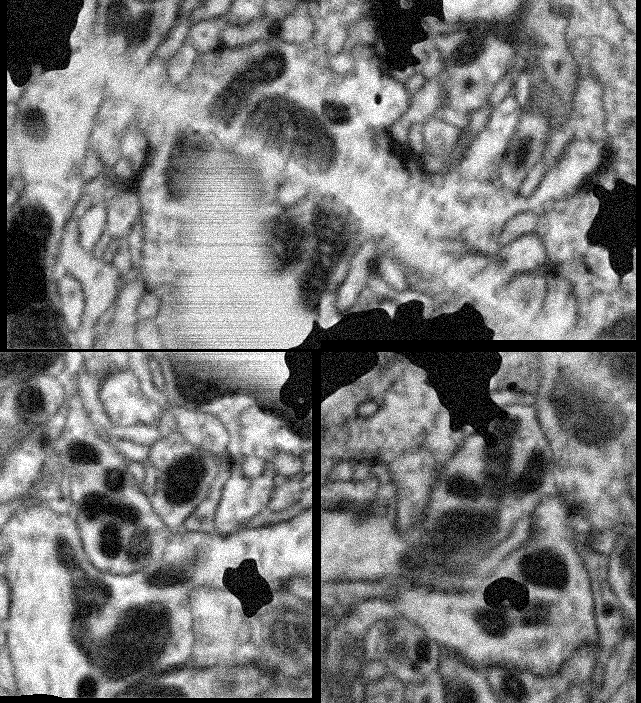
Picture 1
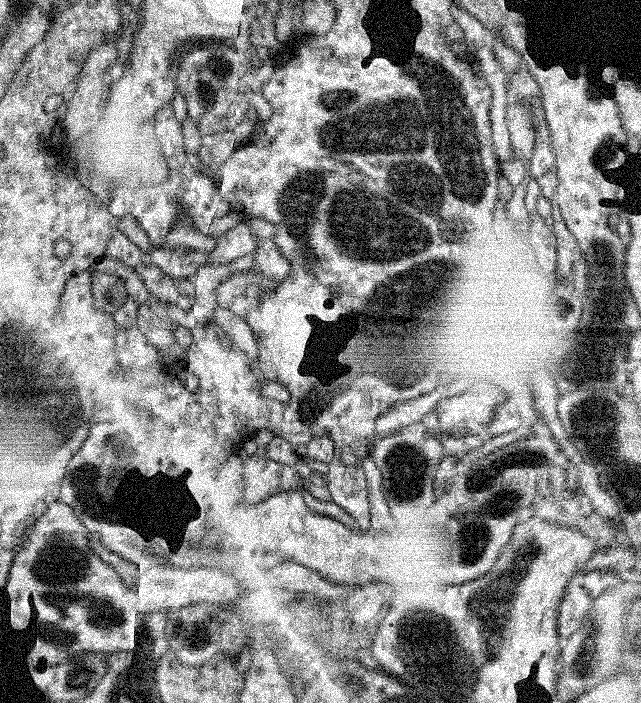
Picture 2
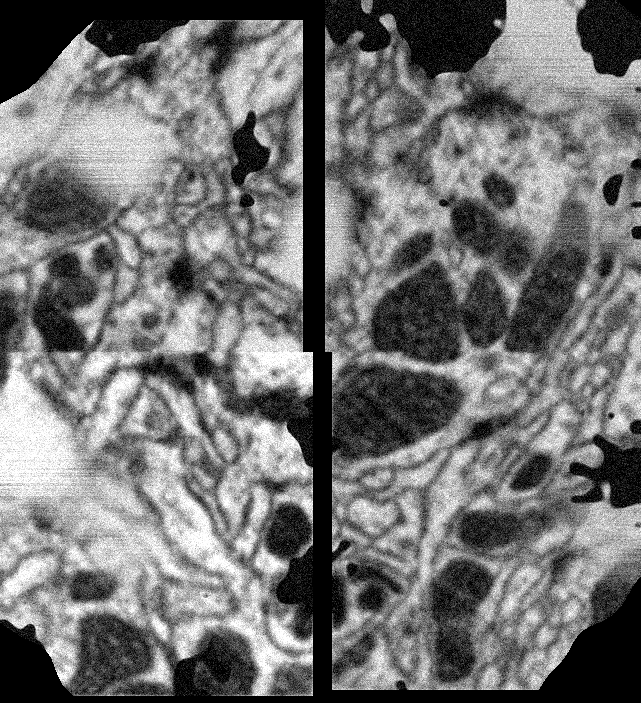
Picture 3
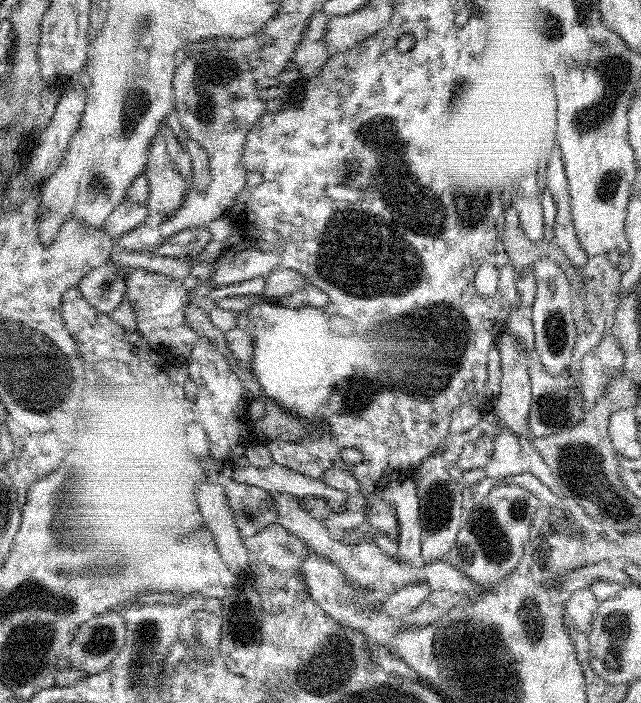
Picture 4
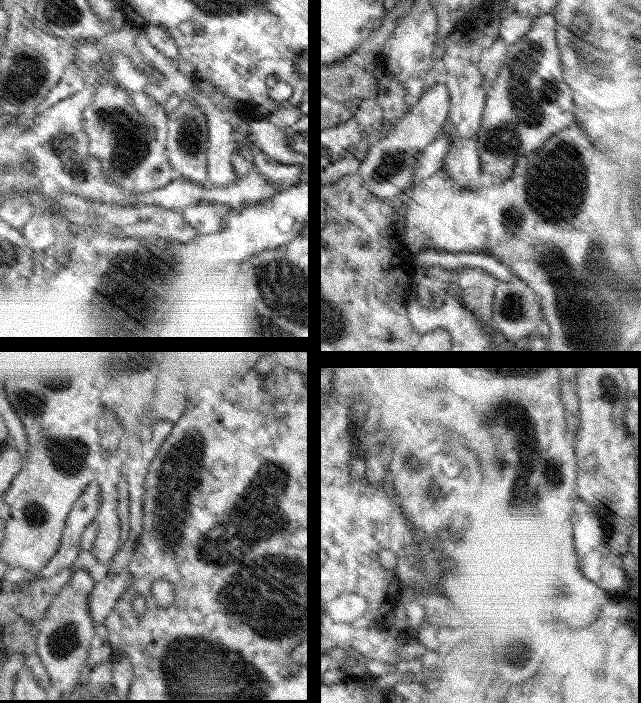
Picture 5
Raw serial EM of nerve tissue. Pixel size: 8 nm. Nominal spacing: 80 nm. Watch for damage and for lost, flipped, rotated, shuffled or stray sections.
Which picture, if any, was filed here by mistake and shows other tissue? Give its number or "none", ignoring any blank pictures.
none

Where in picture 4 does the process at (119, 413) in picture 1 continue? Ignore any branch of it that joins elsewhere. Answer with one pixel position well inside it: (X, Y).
(476, 455)

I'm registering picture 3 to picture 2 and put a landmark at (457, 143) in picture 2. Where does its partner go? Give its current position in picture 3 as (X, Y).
(546, 302)

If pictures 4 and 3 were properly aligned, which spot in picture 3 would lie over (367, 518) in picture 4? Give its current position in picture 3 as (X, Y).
(221, 494)

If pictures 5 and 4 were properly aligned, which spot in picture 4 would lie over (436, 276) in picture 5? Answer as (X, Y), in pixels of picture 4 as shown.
(194, 612)

